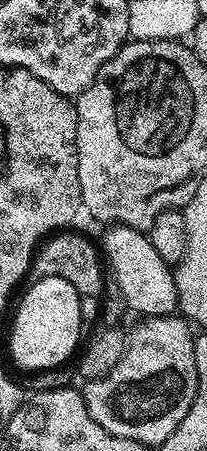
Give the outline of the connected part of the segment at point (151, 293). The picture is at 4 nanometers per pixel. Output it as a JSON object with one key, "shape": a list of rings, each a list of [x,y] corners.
{"shape":[[[115,225],[107,228],[106,238],[100,241],[100,249],[104,254],[105,264],[109,272],[120,283],[120,291],[124,295],[127,306],[134,309],[143,318],[169,317],[178,309],[178,296],[174,282],[174,269],[152,247],[149,236],[141,229],[133,229],[127,225]]]}

